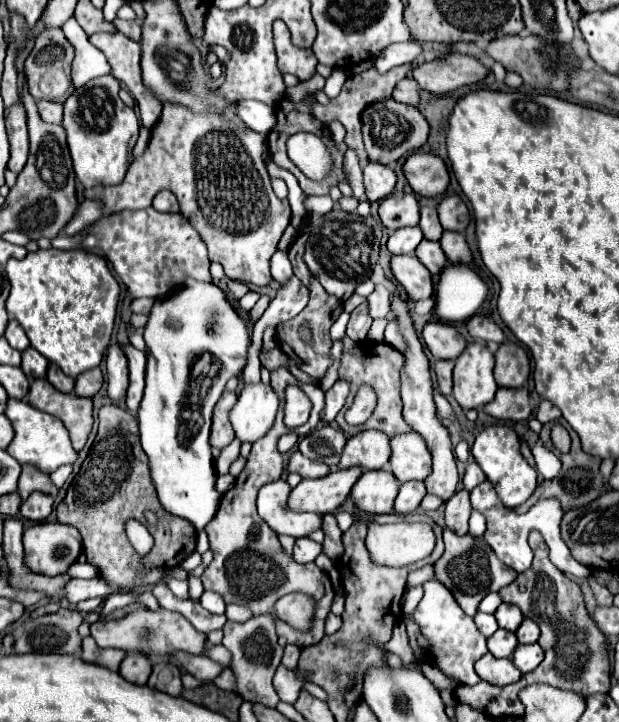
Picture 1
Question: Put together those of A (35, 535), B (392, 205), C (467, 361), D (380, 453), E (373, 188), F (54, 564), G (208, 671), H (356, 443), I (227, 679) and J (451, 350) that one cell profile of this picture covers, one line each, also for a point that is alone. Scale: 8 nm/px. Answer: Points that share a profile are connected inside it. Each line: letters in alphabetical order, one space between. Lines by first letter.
A F
B
C
D H
E
G
I
J

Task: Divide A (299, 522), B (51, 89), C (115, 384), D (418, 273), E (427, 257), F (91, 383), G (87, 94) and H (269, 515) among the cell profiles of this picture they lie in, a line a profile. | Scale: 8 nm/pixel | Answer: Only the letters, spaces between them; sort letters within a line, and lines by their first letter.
A H
B
C
D
E
F
G

